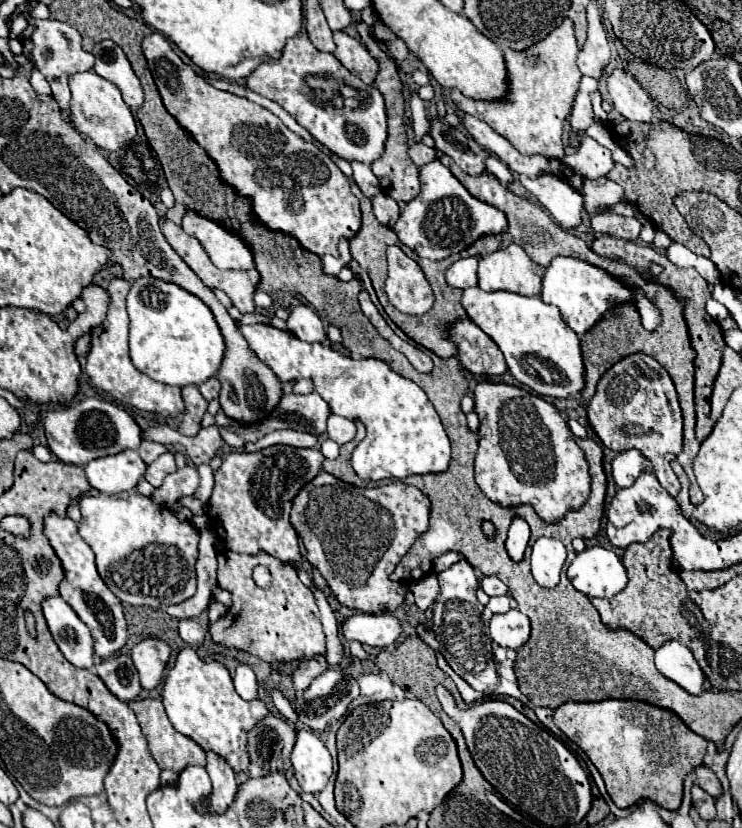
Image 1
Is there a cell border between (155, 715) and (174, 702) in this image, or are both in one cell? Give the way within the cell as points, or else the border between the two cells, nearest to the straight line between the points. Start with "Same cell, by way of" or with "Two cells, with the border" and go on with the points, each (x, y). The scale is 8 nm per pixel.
Two cells, with the border (162, 700), (171, 725), (181, 735), (193, 739), (206, 752)

